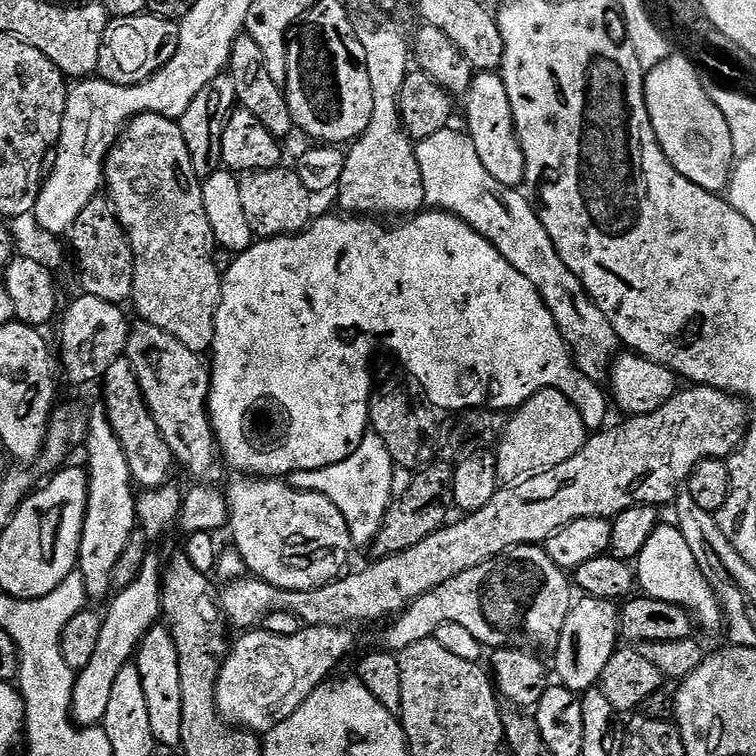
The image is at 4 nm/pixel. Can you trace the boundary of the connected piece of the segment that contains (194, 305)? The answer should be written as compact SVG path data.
M144 112L129 120L104 159L102 184L106 192L108 188L106 199L132 250L131 307L136 307L143 323L170 334L192 352L204 354L212 346L212 317L216 315L222 276L212 269L210 222L202 206L200 189L195 183L192 185L192 180L194 176L179 123L153 112Z

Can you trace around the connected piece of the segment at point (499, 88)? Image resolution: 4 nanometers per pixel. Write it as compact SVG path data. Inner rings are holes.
M476 72L466 93L468 101L464 104L464 116L468 119L466 135L472 140L478 152L478 162L486 168L486 174L496 180L505 190L512 190L521 183L516 177L516 159L521 156L520 145L512 127L512 111L506 98L504 84L496 72Z

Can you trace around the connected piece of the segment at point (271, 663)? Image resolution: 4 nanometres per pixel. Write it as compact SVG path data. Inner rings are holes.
M301 627L296 634L279 636L263 630L248 630L243 633L240 641L233 643L228 649L224 663L220 665L220 673L216 678L216 708L221 717L229 725L239 726L253 734L267 734L274 726L278 726L310 694L315 688L321 687L329 679L328 676L348 656L356 636L351 627L346 628L310 628Z

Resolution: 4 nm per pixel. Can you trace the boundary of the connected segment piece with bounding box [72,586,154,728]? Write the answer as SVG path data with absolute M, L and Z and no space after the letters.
M136 586L119 589L107 601L108 609L103 609L102 612L102 634L98 634L98 647L90 662L86 662L86 666L76 672L72 691L72 719L81 728L94 728L103 721L114 678L118 678L118 670L122 670L122 666L126 666L135 657L144 641L144 635L152 629L153 617L140 616L138 589Z

